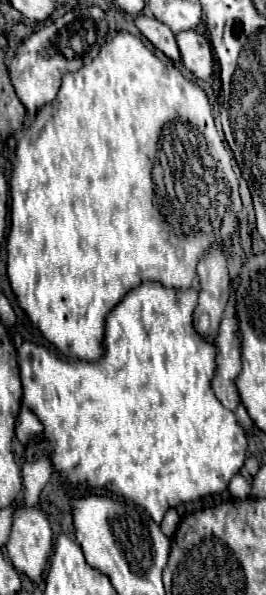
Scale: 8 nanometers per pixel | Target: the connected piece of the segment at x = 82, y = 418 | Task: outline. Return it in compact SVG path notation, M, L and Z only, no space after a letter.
M144 282L138 288L130 290L124 300L108 314L106 320L106 356L100 358L98 362L64 362L60 358L56 358L48 348L44 346L36 346L32 342L24 342L22 348L18 350L18 364L20 364L20 376L24 382L24 402L28 404L28 408L40 418L40 422L44 424L44 436L46 442L52 448L52 462L54 468L60 472L60 478L70 480L70 482L86 482L92 488L110 488L112 492L136 502L138 506L142 506L156 524L162 522L168 506L174 508L182 502L190 502L190 500L198 500L210 494L220 494L222 490L228 488L230 480L234 474L240 472L244 460L246 460L246 450L248 450L248 438L246 438L246 430L238 424L238 418L234 412L226 410L220 400L216 398L214 390L212 390L212 380L216 376L216 356L218 356L218 348L214 342L206 340L204 334L198 334L194 330L192 324L192 314L194 314L194 304L198 304L198 288L190 288L186 292L164 292L160 284L152 284L152 282Z

